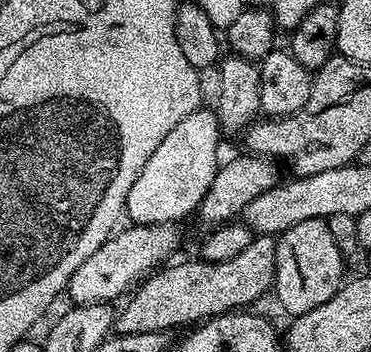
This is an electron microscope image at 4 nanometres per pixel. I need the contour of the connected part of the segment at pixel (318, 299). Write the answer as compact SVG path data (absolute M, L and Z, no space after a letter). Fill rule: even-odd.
M324 219L300 221L300 225L292 225L292 229L277 236L272 291L278 294L278 303L287 311L287 316L308 313L316 309L316 305L324 305L328 297L337 293L344 282L342 264L344 258Z

